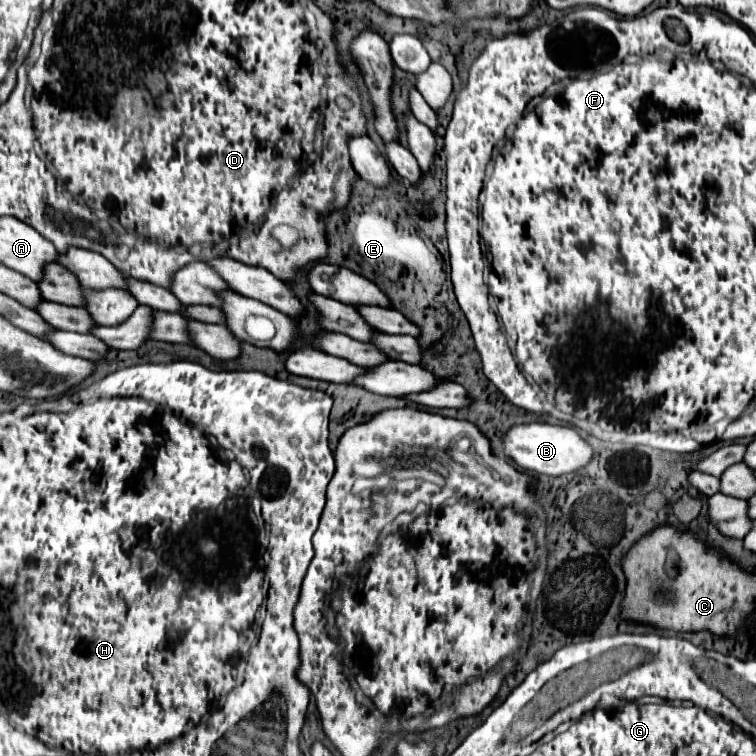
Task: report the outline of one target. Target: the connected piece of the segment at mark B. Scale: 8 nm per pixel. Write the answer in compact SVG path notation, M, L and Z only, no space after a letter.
M520 423L512 425L504 437L504 455L512 459L522 471L540 473L540 475L566 475L582 469L588 459L592 459L592 447L576 433L572 427L558 427L548 423Z

